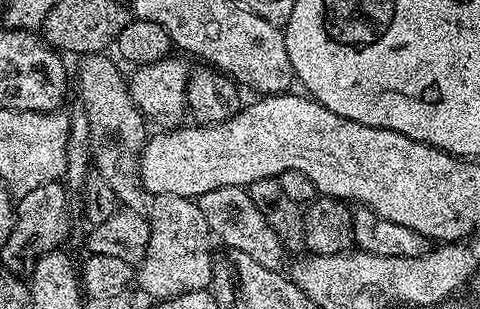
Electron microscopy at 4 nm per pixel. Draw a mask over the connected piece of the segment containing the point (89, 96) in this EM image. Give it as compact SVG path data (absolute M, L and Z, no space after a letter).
M104 52L83 55L79 59L80 71L74 74L75 81L76 78L80 81L79 105L86 120L90 120L92 161L94 169L106 179L106 184L114 188L114 196L121 207L143 211L146 191L140 183L140 153L150 134L144 131L146 119L134 104L132 93L128 91L126 74L106 55Z

